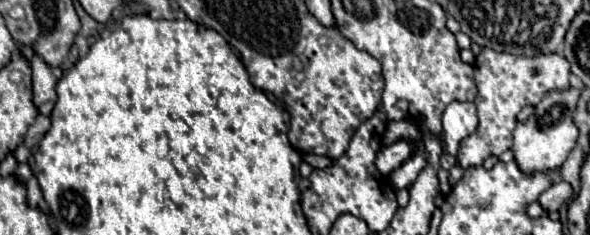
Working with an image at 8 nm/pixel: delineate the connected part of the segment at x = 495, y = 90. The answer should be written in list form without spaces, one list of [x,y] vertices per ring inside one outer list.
[[[483,48],[475,58],[475,84],[477,84],[477,130],[461,142],[457,160],[463,170],[481,166],[489,156],[499,156],[513,144],[513,130],[517,126],[517,114],[523,106],[541,102],[541,98],[553,90],[569,90],[569,60],[557,52],[535,54],[535,56],[515,56],[505,52],[495,52]]]

